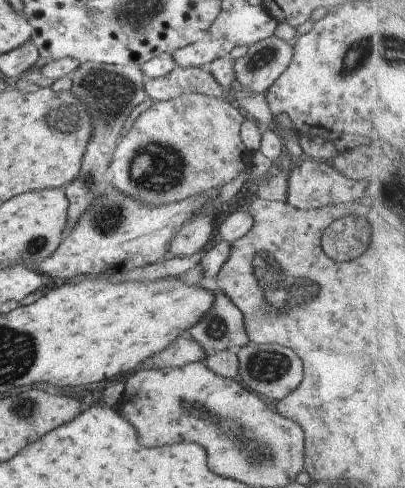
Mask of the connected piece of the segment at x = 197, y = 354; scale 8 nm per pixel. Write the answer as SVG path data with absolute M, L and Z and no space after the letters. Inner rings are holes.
M180 333L171 343L168 343L160 352L150 357L152 366L174 368L180 365L204 359L203 350L194 342L188 333Z

